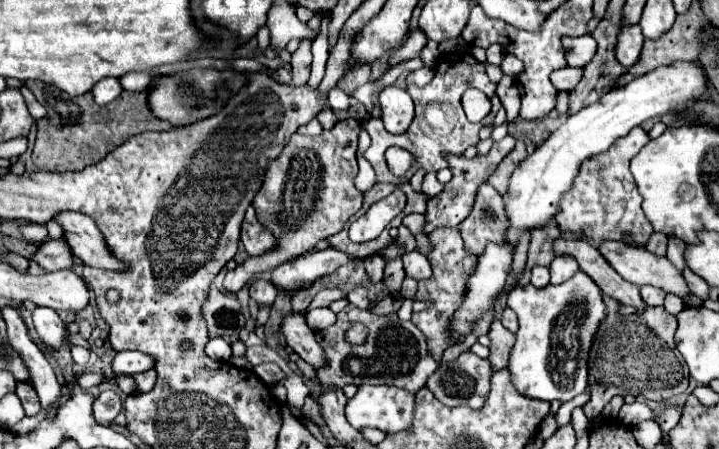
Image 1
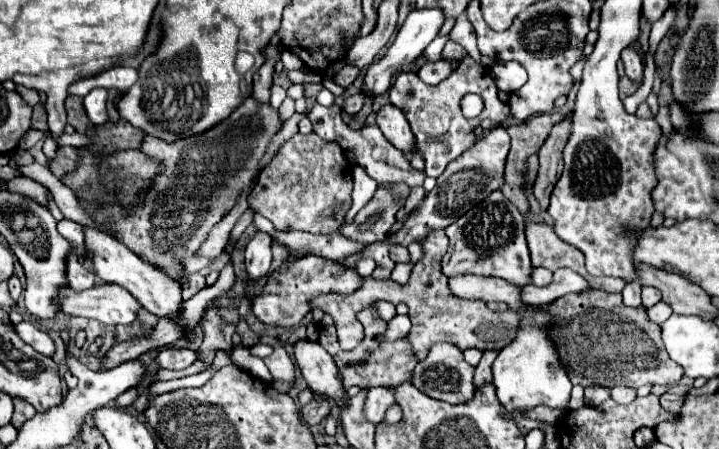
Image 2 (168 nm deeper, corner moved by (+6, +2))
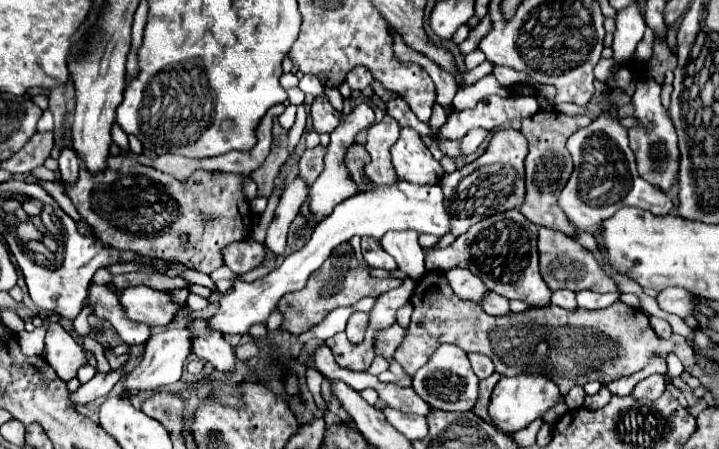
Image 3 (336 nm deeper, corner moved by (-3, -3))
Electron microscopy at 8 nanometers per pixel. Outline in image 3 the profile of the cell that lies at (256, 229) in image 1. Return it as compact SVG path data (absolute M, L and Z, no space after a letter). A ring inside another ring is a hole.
M362 238L362 254L364 254L366 264L372 266L372 268L382 268L382 270L388 270L388 272L398 270L396 260L392 260L392 256L386 256L386 252L382 252L380 240Z

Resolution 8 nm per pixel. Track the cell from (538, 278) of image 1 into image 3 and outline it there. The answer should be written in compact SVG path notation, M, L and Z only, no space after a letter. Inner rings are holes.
M570 290L554 292L554 294L552 294L552 304L560 306L560 308L566 308L566 310L576 310L576 308L578 308L578 304L576 304L576 294L570 292Z

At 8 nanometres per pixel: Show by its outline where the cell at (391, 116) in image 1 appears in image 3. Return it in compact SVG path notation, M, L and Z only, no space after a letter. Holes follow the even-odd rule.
M402 128L398 144L392 148L392 164L398 180L406 180L410 184L438 184L446 174L412 128Z

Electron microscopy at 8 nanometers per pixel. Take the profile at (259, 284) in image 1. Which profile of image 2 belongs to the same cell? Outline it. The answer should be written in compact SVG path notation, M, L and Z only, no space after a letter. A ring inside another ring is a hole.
M257 233L245 249L245 265L249 279L257 281L267 275L271 265L271 239L265 233Z

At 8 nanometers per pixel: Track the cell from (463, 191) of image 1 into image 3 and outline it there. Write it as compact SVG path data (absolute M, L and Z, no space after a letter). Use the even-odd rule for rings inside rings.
M504 128L496 132L486 148L486 152L474 162L446 174L440 186L452 186L452 216L454 216L454 236L460 236L472 224L482 218L520 208L526 196L524 186L524 158L528 154L528 144L522 132L514 128Z

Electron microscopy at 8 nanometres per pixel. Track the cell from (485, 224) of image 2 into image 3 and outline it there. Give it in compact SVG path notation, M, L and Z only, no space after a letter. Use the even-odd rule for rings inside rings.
M510 210L494 214L486 220L474 224L466 234L462 234L454 244L440 250L426 252L426 272L444 272L450 268L468 268L480 276L488 290L508 298L522 300L530 308L544 308L550 304L550 288L538 272L538 226L530 224L520 210Z

